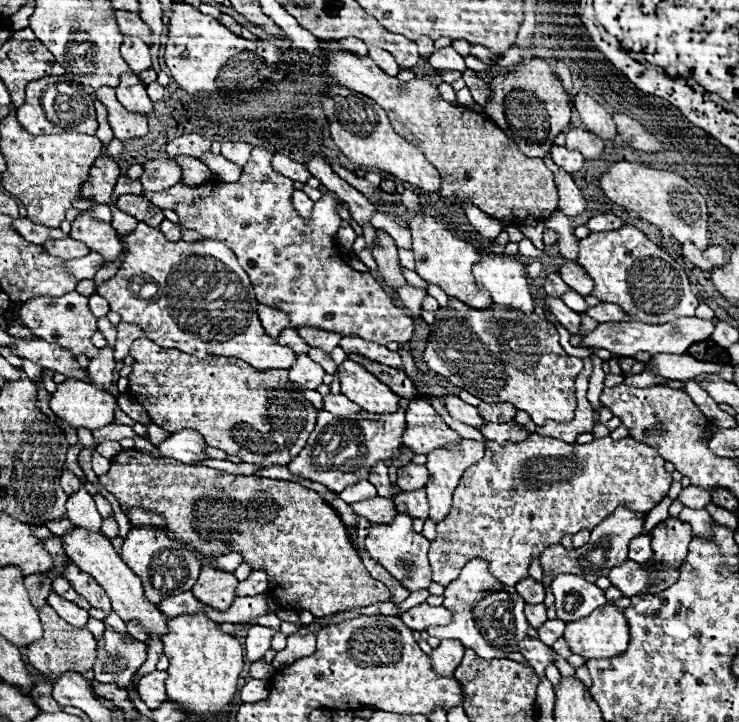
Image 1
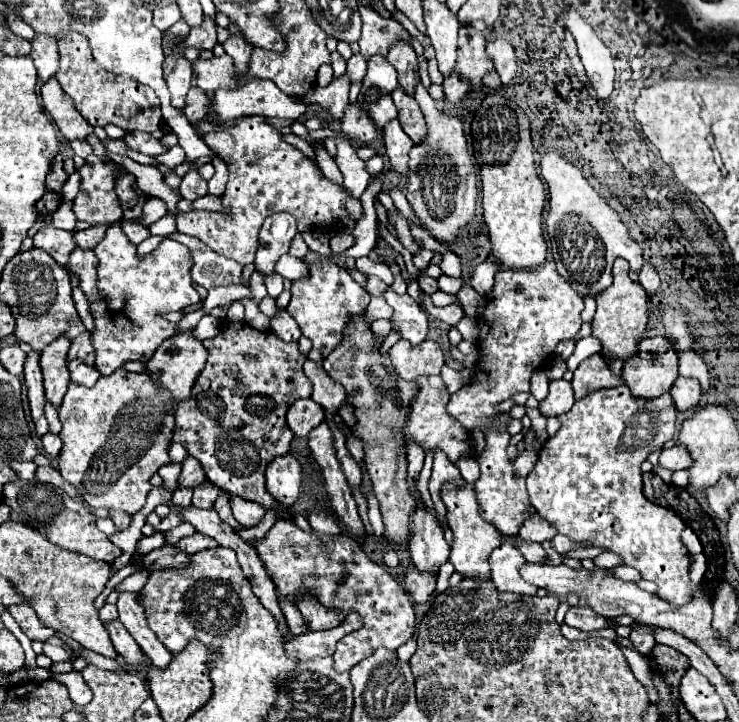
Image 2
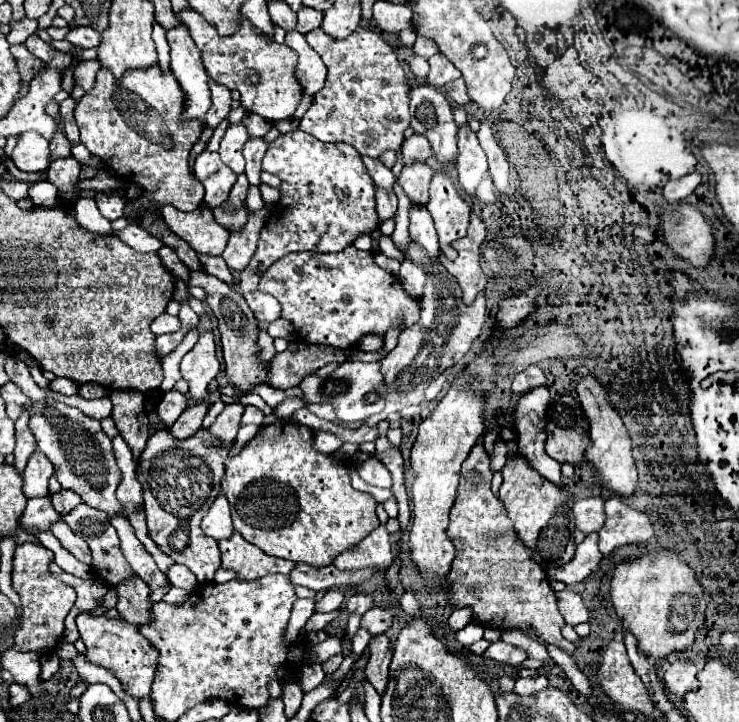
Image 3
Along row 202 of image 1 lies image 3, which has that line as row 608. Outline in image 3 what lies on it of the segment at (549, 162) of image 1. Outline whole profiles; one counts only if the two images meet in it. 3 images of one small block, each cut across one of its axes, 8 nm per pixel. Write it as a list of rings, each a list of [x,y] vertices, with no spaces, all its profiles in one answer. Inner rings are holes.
[[[562,590],[556,594],[558,598],[558,606],[560,606],[560,614],[564,616],[566,624],[582,624],[582,622],[588,622],[588,610],[586,606],[582,604],[582,598],[572,592],[572,590]]]

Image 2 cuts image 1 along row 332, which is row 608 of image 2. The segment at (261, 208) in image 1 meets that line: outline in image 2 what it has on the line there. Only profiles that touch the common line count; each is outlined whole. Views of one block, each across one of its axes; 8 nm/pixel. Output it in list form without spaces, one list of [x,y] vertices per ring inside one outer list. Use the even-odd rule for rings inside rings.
[[[276,520],[268,538],[264,538],[256,550],[268,574],[272,574],[272,582],[280,586],[282,594],[288,594],[290,602],[296,602],[300,590],[316,590],[316,596],[320,596],[324,606],[338,608],[344,614],[356,610],[364,618],[364,626],[360,630],[344,636],[336,644],[336,670],[350,670],[380,646],[396,650],[414,634],[414,608],[410,606],[406,590],[380,564],[372,562],[356,540],[346,538],[344,534],[304,532],[294,522]],[[324,538],[334,538],[334,544],[324,542]]]

